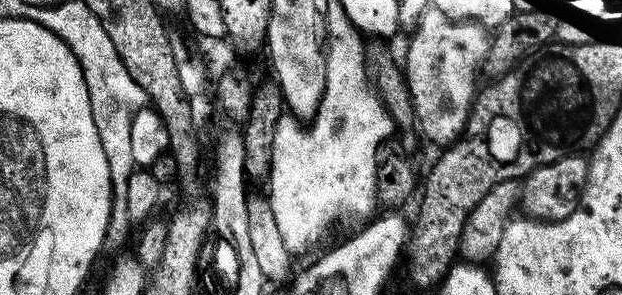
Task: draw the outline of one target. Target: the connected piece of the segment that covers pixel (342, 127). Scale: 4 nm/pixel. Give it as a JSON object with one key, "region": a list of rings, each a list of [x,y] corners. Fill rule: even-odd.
{"region":[[[349,20],[343,21],[342,62],[330,60],[326,63],[326,91],[322,94],[322,103],[318,105],[318,113],[313,119],[314,130],[306,130],[299,123],[301,121],[290,114],[280,117],[275,130],[268,203],[285,246],[296,256],[316,245],[339,219],[366,216],[378,204],[375,192],[376,156],[378,147],[396,129],[396,123],[368,77],[368,58],[364,50],[362,54],[362,40],[361,31]]]}

